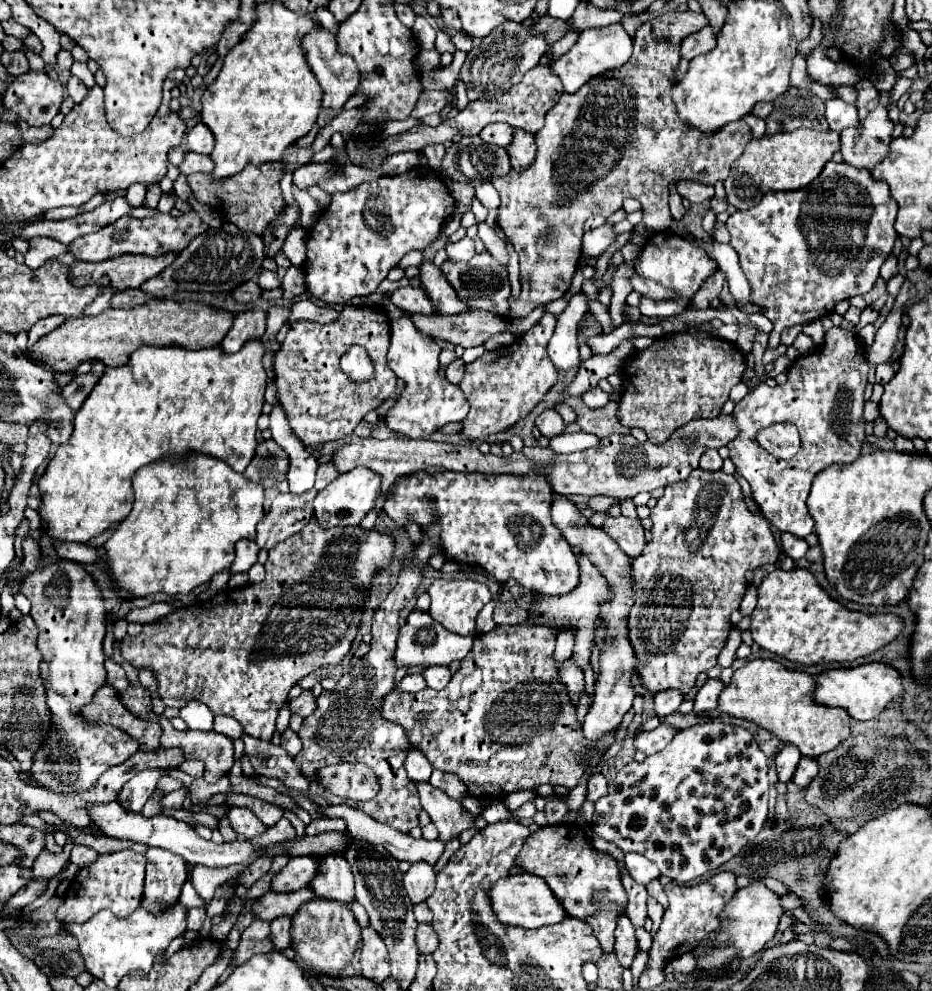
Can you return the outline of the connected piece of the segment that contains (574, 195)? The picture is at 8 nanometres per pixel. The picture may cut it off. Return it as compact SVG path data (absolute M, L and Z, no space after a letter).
M692 11L664 13L640 25L634 37L634 53L626 65L592 77L576 93L562 93L560 101L546 113L546 125L536 133L538 153L534 163L522 173L510 171L506 177L492 179L502 201L498 207L498 227L510 237L520 255L522 291L518 297L510 297L510 315L526 317L536 305L564 297L580 259L582 227L588 217L602 215L608 219L622 207L626 197L636 197L643 206L642 222L652 223L654 231L662 231L670 227L672 221L668 211L668 185L672 181L684 179L714 185L728 177L730 165L752 141L750 127L740 119L704 135L698 129L690 129L688 123L678 117L670 95L674 89L672 75L680 63L682 39L706 25L706 15Z

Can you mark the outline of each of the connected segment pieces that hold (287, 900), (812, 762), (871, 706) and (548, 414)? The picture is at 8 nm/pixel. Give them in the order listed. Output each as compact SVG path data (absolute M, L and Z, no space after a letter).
M310 887L300 889L296 893L276 893L276 891L268 891L266 895L262 895L256 903L254 903L254 915L258 919L264 921L272 921L276 917L284 917L284 915L294 915L302 903L308 903L310 899L314 899L314 891Z
M802 757L800 763L798 763L798 767L796 767L796 773L794 773L792 781L794 781L800 789L804 789L804 787L810 785L810 781L814 779L816 773L818 773L818 763L816 763L816 759L812 759L812 757Z
M866 663L852 669L828 669L822 675L818 675L816 681L818 681L818 687L814 691L816 703L844 707L848 709L850 717L858 721L878 717L890 701L902 697L902 675L886 663Z
M546 409L546 411L542 411L540 415L538 415L538 419L536 419L536 425L538 425L538 429L540 429L540 433L544 435L544 437L554 437L554 435L560 435L562 431L564 431L564 421L562 421L562 417L554 411L554 409Z

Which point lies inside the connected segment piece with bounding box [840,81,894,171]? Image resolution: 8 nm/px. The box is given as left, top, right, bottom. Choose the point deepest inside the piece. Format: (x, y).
(865, 147)

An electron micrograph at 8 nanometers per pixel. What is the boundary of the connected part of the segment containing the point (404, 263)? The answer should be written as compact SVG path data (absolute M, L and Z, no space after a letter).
M412 249L400 263L398 263L398 267L402 267L402 269L406 269L406 267L410 267L410 265L414 265L414 267L418 267L422 263L422 251L418 251L418 249Z

